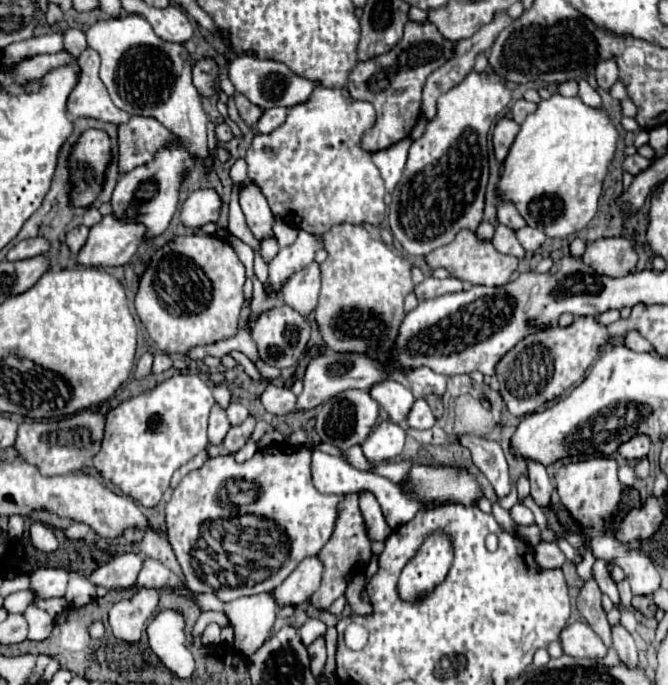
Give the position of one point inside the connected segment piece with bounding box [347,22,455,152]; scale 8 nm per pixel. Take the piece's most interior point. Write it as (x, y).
(392, 82)

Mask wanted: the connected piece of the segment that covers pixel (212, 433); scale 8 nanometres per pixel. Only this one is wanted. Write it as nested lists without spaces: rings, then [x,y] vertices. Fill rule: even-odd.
[[[215,404],[215,408],[211,410],[211,418],[209,418],[209,430],[207,430],[207,436],[209,436],[209,444],[215,444],[219,446],[229,430],[229,422],[227,422],[227,416],[225,416],[225,410]]]

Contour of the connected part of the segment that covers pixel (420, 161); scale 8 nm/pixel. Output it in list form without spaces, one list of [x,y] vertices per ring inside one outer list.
[[[471,72],[459,86],[437,100],[437,114],[427,122],[421,138],[413,140],[403,176],[391,194],[389,226],[405,252],[427,256],[457,236],[461,230],[477,230],[483,220],[487,188],[487,134],[491,122],[509,104],[511,94],[499,74]]]

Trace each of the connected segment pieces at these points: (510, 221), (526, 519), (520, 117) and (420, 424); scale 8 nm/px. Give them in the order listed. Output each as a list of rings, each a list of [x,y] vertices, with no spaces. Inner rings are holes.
[[[501,202],[497,206],[497,218],[499,218],[499,224],[503,224],[511,230],[519,230],[525,226],[523,216],[515,210],[515,206],[511,206],[511,202]]]
[[[515,504],[515,508],[511,510],[511,518],[513,518],[517,524],[523,524],[523,526],[535,524],[533,512],[531,512],[527,506],[523,506],[523,504]]]
[[[517,100],[515,104],[513,104],[513,118],[515,118],[515,122],[523,122],[529,114],[533,114],[535,110],[537,110],[537,104],[533,104],[533,102],[527,102],[527,100]]]
[[[417,398],[413,408],[407,414],[407,426],[417,428],[417,430],[427,430],[433,424],[435,424],[435,416],[433,416],[429,404],[423,398]]]

